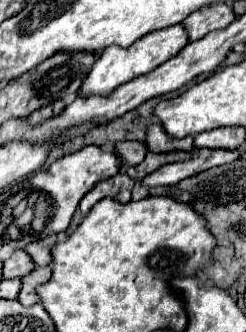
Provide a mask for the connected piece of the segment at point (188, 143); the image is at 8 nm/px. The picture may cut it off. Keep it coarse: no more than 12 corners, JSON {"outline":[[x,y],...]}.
{"outline":[[159,122],[147,128],[149,152],[193,152],[193,136],[173,138]]}

